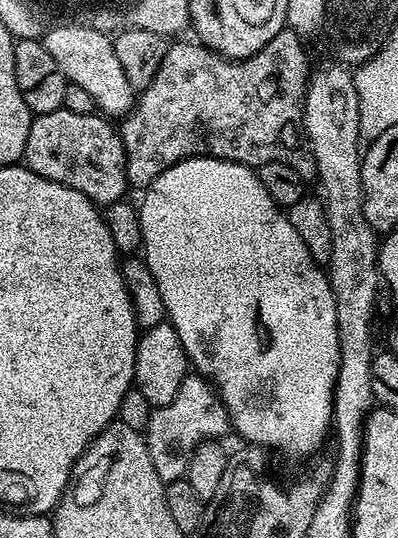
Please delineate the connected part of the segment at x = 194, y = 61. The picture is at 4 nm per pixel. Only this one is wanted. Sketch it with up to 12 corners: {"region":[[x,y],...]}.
{"region":[[302,38],[170,44],[119,121],[130,186],[260,167],[302,120]]}

